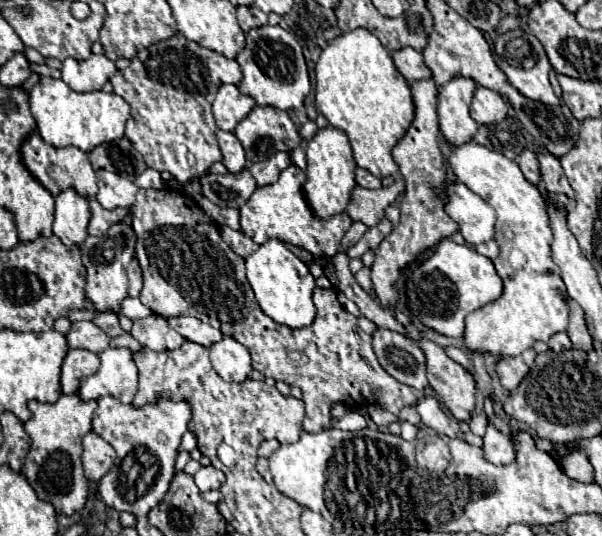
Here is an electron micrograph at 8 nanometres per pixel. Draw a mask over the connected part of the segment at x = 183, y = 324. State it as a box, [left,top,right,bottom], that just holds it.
[166,315,222,347]

